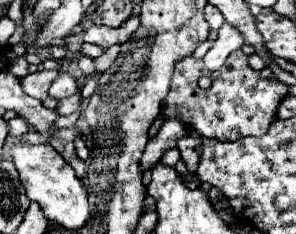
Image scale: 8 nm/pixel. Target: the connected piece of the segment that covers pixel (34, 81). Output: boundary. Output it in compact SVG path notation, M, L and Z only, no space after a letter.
M36 71L24 77L24 92L36 99L44 99L48 97L48 91L52 81L58 77L58 71Z

